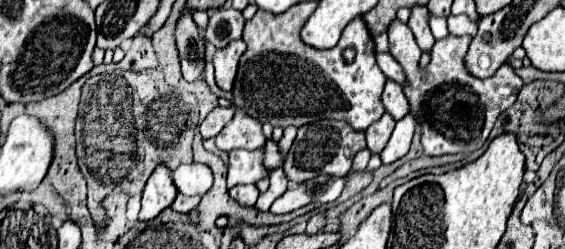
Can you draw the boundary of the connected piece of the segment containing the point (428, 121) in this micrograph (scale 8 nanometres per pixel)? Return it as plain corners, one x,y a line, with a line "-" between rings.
398,18
392,20
388,36
390,54
396,58
396,62
400,62
406,74
402,88
410,102
410,114
414,114
414,118
422,126
424,154
470,154
478,150
488,140
496,118
516,102
516,96
524,86
520,76
516,76
512,64
504,62
488,80
476,80
476,76
468,76
468,68
464,68
464,52
468,52
472,36
448,34
434,44
432,60
428,62
428,66
420,68
422,52
408,24
400,22

